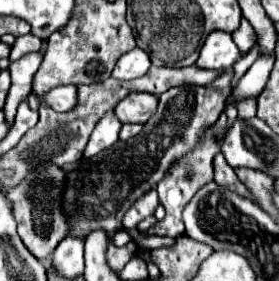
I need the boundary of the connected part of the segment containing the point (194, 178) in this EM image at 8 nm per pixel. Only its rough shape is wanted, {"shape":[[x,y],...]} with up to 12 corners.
{"shape":[[212,129],[158,183],[166,217],[142,235],[178,237],[182,211],[214,179]]}

